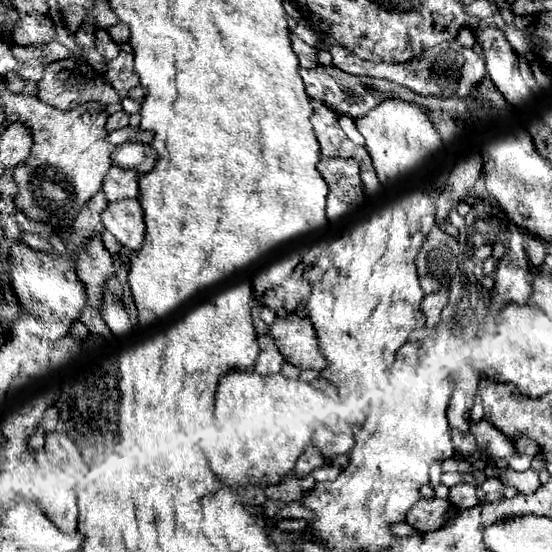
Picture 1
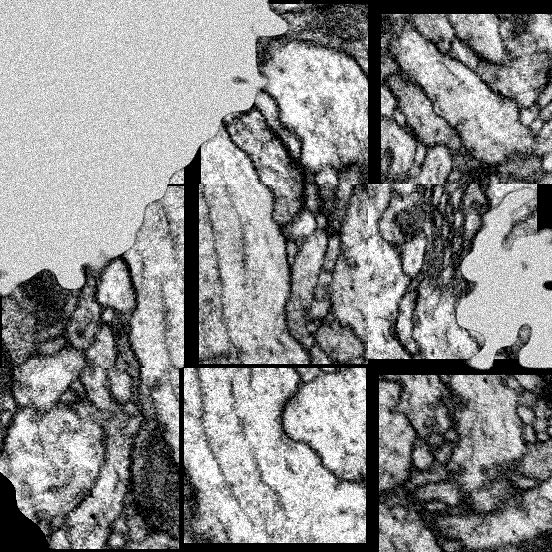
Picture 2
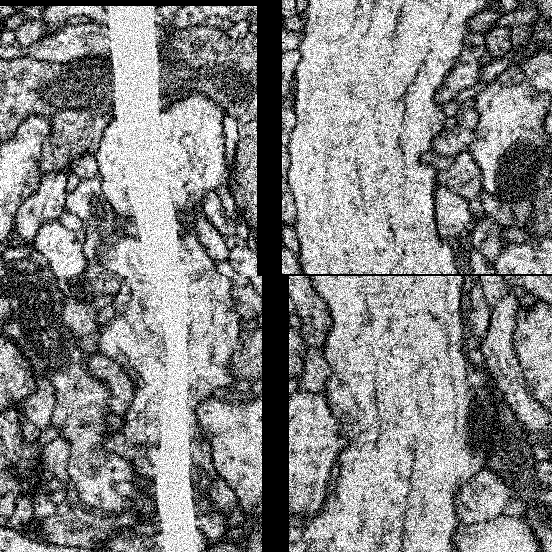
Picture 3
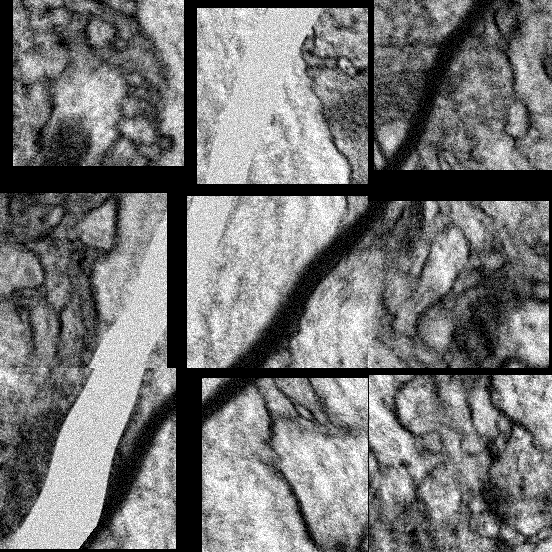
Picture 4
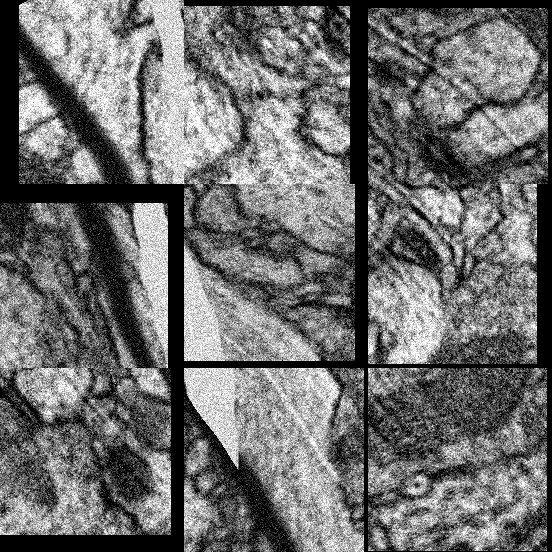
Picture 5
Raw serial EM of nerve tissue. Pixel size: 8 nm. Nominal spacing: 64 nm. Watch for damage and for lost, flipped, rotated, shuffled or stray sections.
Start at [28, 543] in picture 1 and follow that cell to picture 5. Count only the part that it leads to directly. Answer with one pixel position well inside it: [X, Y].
[27, 107]

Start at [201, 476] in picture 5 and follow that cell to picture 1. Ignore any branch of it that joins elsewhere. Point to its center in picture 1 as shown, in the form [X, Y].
[116, 121]

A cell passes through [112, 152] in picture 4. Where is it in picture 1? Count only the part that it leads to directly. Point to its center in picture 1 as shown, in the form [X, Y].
[117, 184]

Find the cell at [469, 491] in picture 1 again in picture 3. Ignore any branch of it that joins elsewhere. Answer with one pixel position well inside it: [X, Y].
[44, 506]

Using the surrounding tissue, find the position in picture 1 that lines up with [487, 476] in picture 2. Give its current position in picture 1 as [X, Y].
[360, 509]

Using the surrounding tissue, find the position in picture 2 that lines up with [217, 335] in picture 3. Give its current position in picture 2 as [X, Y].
[357, 317]

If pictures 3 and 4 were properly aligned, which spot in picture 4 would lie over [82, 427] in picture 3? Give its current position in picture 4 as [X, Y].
[450, 445]

